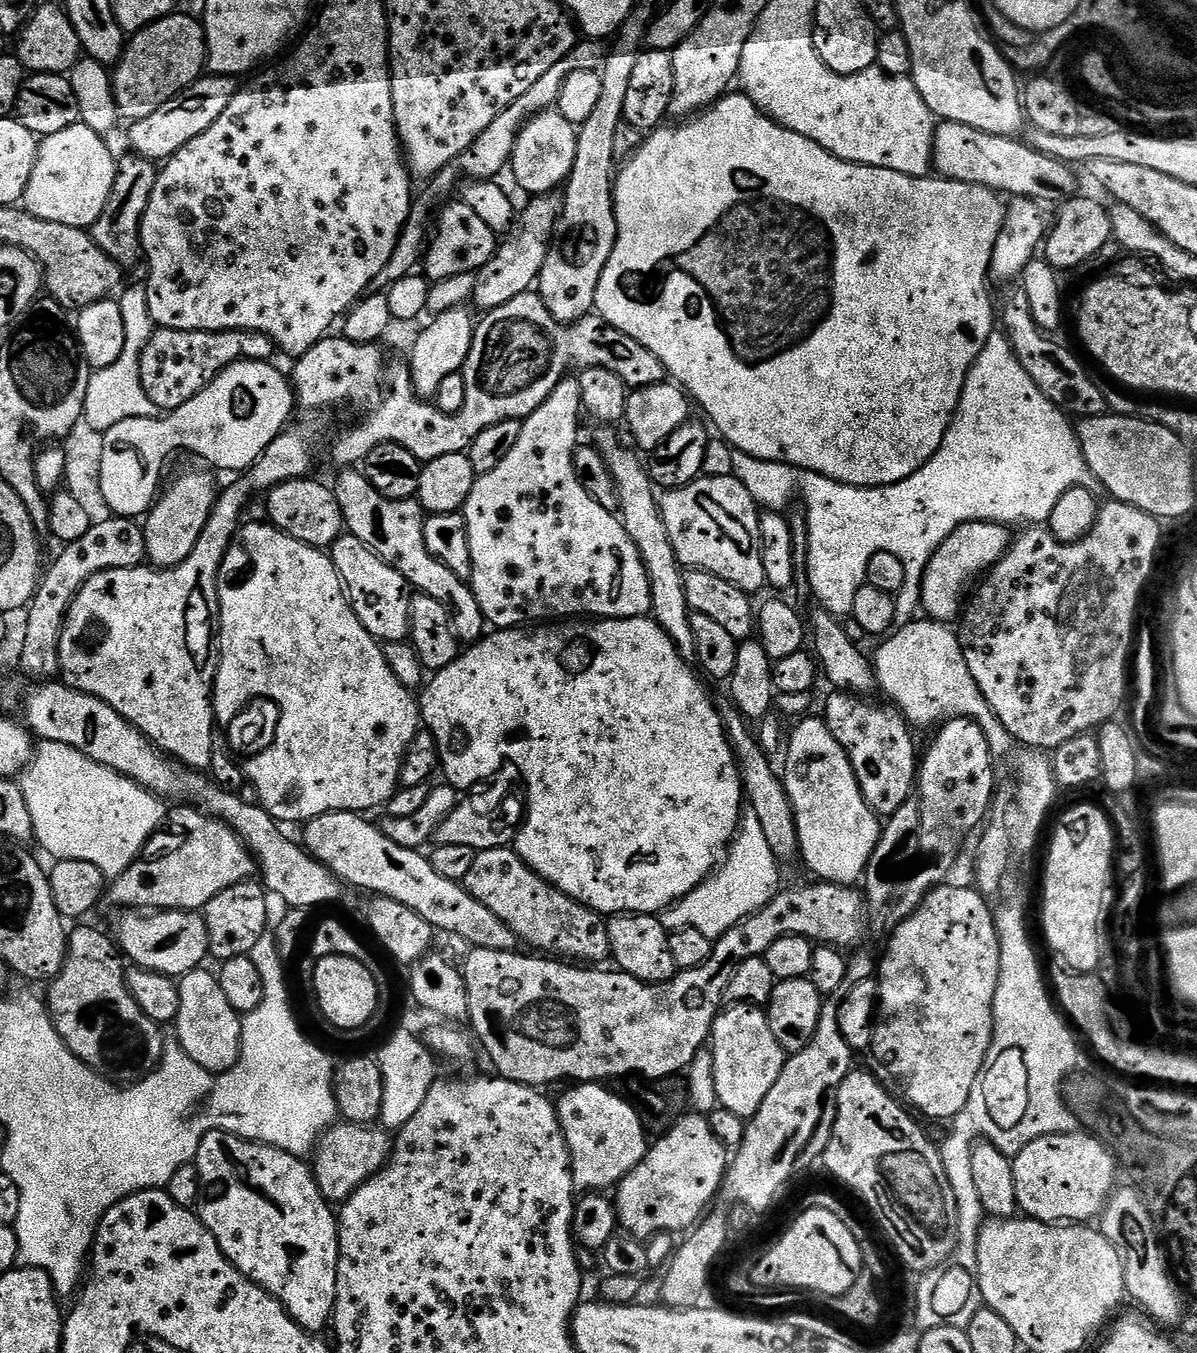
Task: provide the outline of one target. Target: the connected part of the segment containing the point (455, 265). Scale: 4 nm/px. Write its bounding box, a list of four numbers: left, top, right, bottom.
[422,202,498,281]

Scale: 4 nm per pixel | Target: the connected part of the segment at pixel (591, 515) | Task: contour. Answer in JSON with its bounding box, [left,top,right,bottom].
[462,374,652,630]

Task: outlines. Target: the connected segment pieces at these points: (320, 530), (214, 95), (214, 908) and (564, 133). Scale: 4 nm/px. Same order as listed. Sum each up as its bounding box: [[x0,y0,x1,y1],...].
[[267,478,345,549],[128,75,238,162],[202,879,270,961],[510,110,577,194]]

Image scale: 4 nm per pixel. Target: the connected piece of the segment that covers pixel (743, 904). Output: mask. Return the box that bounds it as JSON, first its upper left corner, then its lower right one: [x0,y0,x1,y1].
[659,807,782,942]

